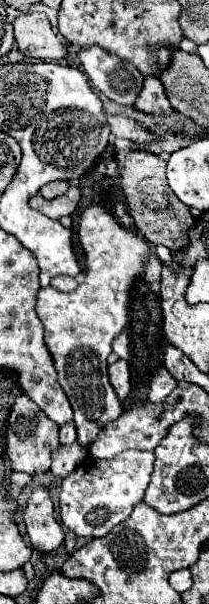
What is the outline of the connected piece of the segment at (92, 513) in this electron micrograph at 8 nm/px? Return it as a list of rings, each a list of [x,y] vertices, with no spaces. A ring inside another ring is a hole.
[[[125,450],[109,460],[87,458],[61,486],[61,520],[77,536],[101,538],[121,524],[133,512],[133,506],[143,500],[151,480],[155,456],[145,450]]]

